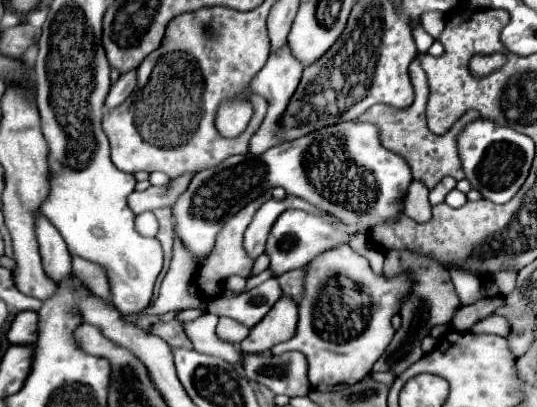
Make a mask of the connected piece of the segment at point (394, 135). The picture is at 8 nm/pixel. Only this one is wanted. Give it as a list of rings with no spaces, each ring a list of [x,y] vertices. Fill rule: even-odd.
[[[420,54],[412,60],[412,64],[408,68],[409,77],[414,92],[416,92],[416,100],[410,108],[406,110],[396,110],[390,106],[372,106],[366,114],[362,114],[358,120],[364,122],[372,122],[380,128],[380,140],[382,146],[404,156],[412,168],[412,176],[424,184],[428,184],[428,188],[434,188],[434,184],[438,184],[444,176],[452,176],[456,180],[464,178],[464,170],[460,164],[460,156],[458,156],[458,144],[456,144],[456,136],[464,130],[464,126],[468,126],[472,120],[478,120],[480,114],[475,110],[470,110],[464,114],[457,122],[450,128],[450,134],[444,136],[436,136],[434,132],[430,132],[430,128],[426,126],[426,104],[428,104],[429,87],[428,80],[424,70],[420,68]]]

